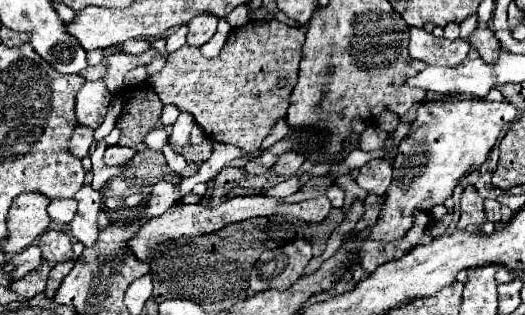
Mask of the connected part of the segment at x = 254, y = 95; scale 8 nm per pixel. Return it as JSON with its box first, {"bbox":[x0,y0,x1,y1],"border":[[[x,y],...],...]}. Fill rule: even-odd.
{"bbox":[148,21,304,151],"border":[[[250,21],[246,27],[234,29],[222,47],[222,53],[214,59],[206,59],[200,49],[184,45],[176,53],[168,55],[168,63],[160,73],[150,75],[148,83],[160,97],[160,101],[176,105],[180,111],[190,111],[194,121],[202,127],[208,139],[218,143],[230,143],[242,151],[258,151],[264,137],[276,119],[286,115],[288,99],[298,81],[300,51],[304,45],[304,27],[286,27],[280,21]]]}

